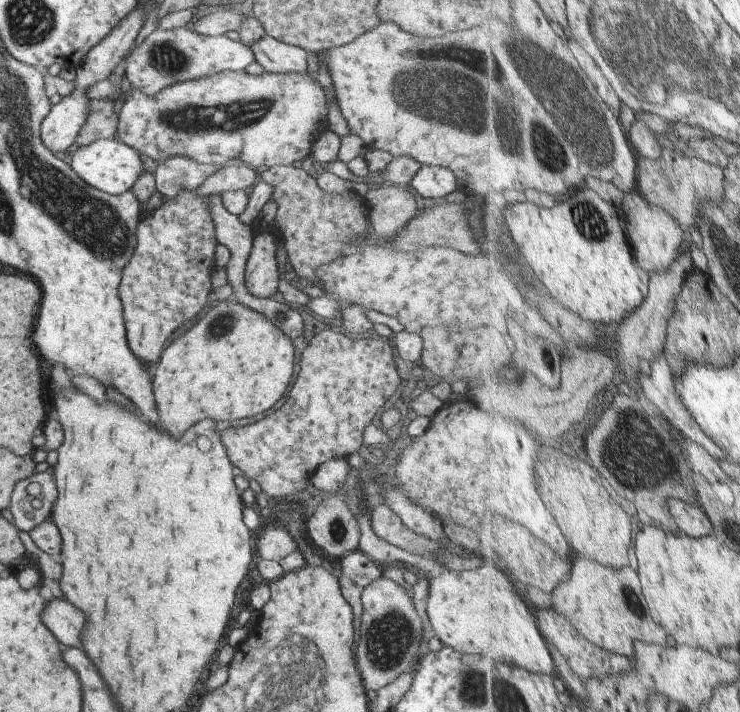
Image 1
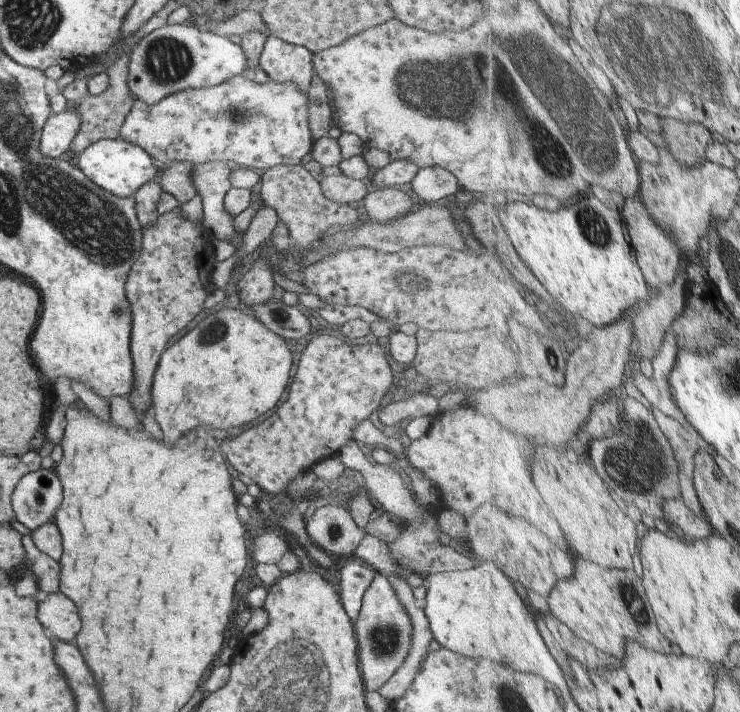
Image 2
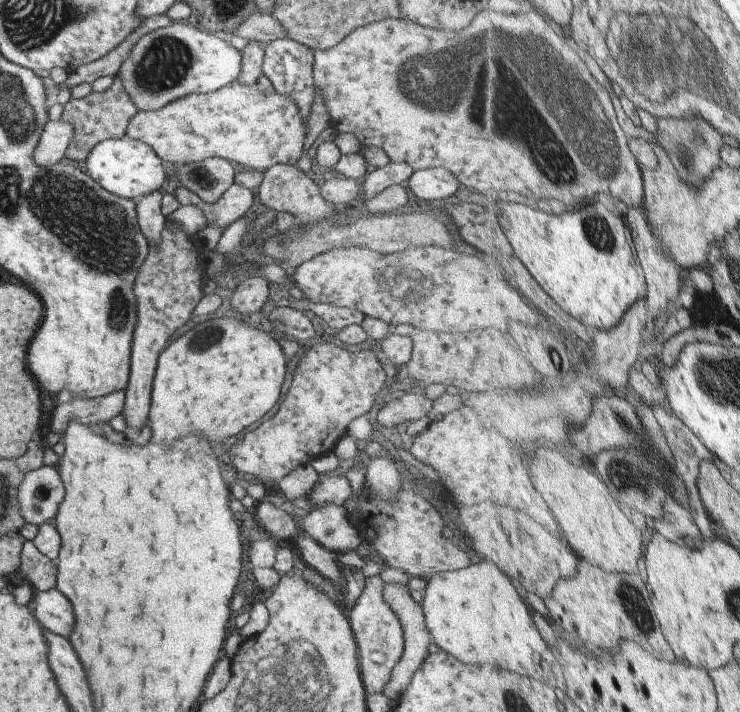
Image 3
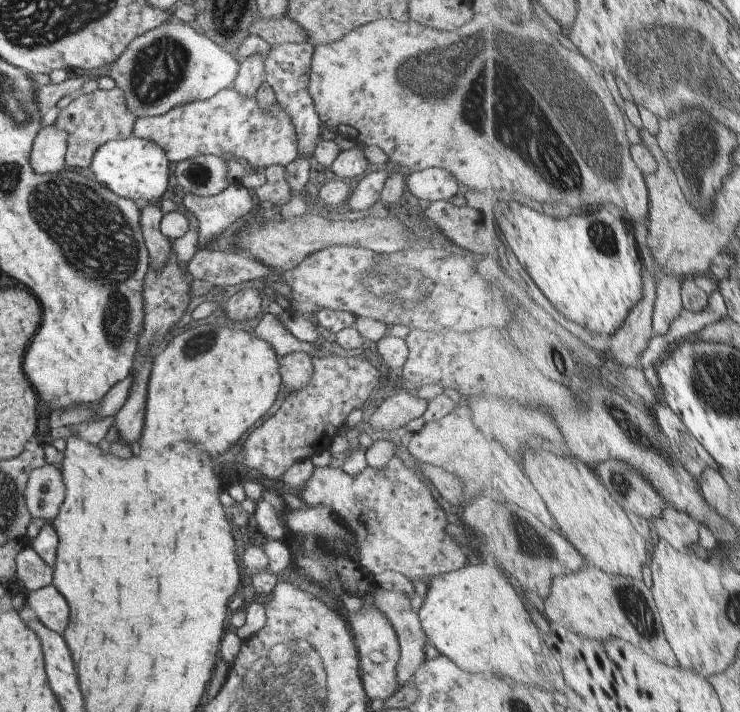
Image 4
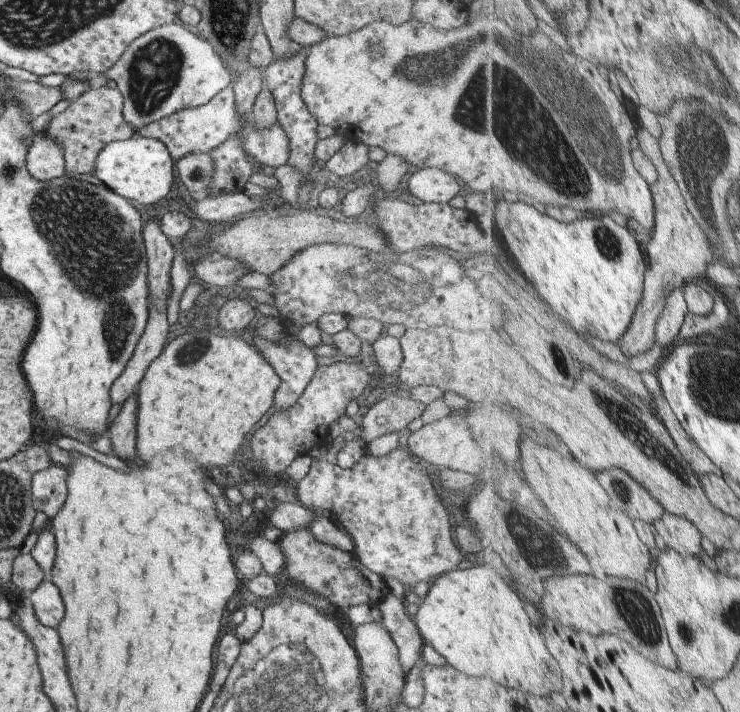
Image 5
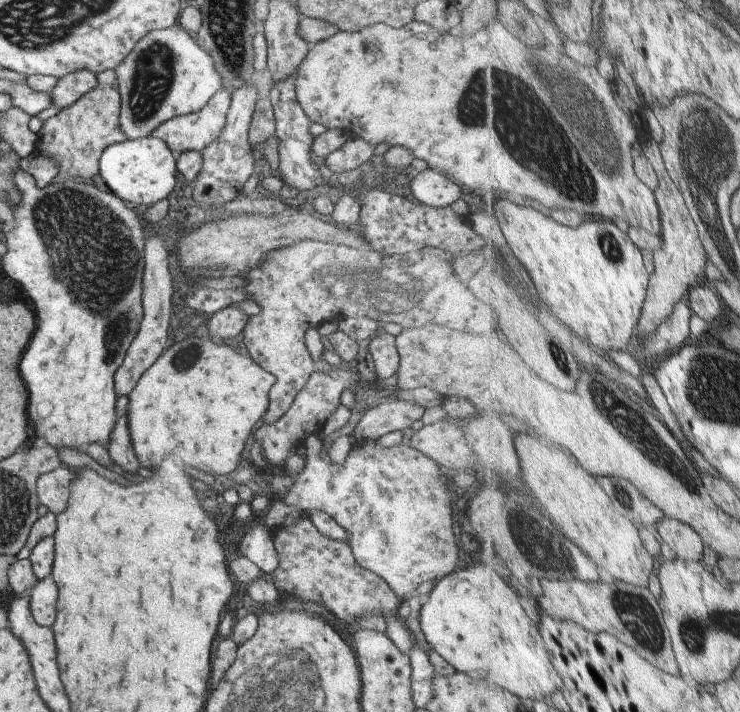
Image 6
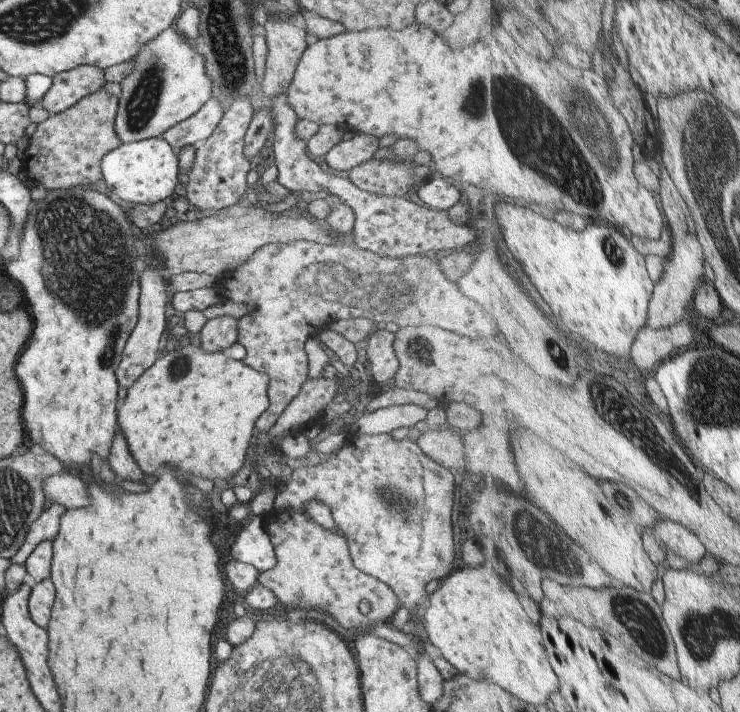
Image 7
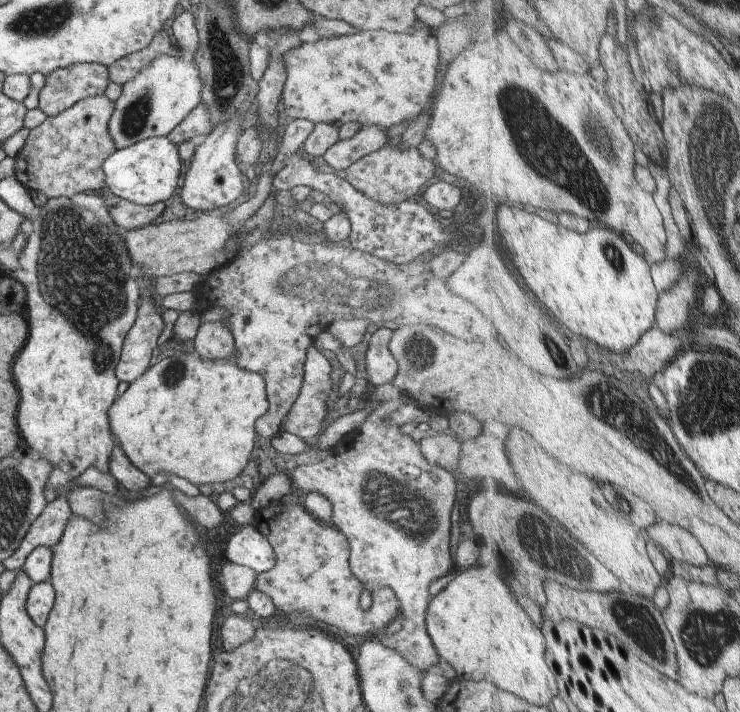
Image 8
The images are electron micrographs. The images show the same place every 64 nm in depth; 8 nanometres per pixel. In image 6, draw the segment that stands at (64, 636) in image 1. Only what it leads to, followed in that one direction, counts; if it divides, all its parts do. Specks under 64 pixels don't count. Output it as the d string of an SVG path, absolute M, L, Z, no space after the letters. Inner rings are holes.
M46 577L38 580L36 585L29 592L29 605L33 619L40 626L52 626L56 618L56 600L58 590L56 584Z

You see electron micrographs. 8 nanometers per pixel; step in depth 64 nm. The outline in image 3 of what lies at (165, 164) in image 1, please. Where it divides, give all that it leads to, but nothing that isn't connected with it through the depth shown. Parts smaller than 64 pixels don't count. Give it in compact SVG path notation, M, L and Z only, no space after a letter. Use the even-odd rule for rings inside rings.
M233 183L215 203L207 203L197 194L182 187L176 191L176 196L182 206L196 204L206 216L204 228L196 234L197 241L205 245L206 251L217 248L226 228L242 218L254 202L252 191L237 183Z

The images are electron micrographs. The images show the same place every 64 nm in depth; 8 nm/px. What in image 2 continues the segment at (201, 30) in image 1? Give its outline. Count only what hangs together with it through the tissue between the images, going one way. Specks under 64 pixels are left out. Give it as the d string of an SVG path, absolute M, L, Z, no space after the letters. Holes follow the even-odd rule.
M256 7L248 8L246 11L236 13L234 17L220 21L219 23L207 22L206 25L201 25L202 29L209 32L216 32L224 37L229 37L232 34L238 34L242 38L248 31L260 30L265 32L267 38L270 37L269 28L265 25L262 15Z

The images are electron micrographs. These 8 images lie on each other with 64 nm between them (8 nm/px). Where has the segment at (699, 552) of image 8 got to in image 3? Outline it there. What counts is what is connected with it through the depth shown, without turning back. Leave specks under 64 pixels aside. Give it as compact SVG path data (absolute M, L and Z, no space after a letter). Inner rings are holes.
M671 493L664 503L664 516L651 522L654 529L675 543L683 543L683 538L702 541L702 532L698 523L694 522L693 512L678 502Z

